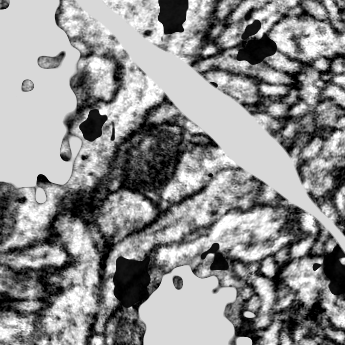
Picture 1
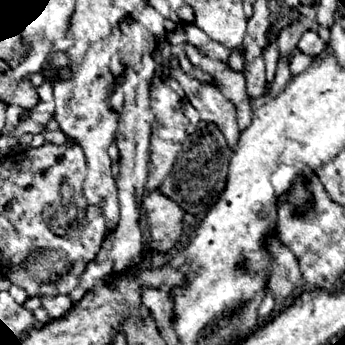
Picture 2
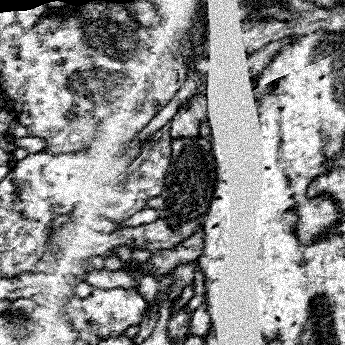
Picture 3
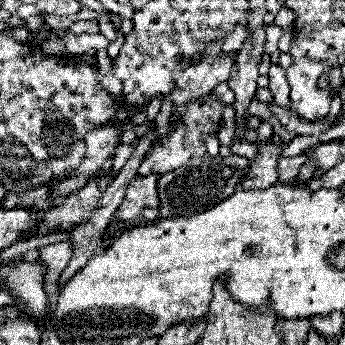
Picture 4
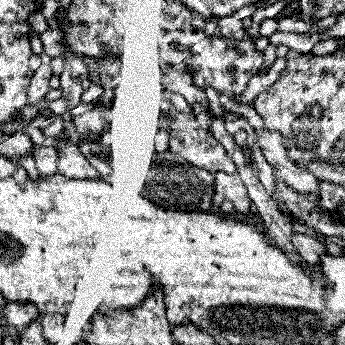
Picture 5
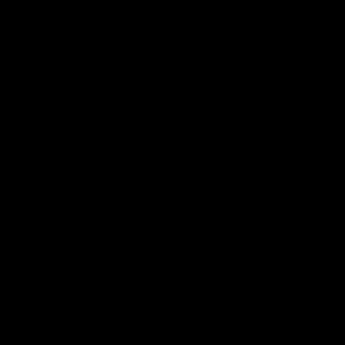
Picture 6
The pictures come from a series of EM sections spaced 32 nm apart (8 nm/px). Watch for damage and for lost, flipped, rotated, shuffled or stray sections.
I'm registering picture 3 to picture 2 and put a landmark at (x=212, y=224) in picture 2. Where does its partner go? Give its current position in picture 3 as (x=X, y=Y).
(x=269, y=140)

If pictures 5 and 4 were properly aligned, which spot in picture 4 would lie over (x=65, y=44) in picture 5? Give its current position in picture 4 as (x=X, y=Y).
(x=255, y=41)

